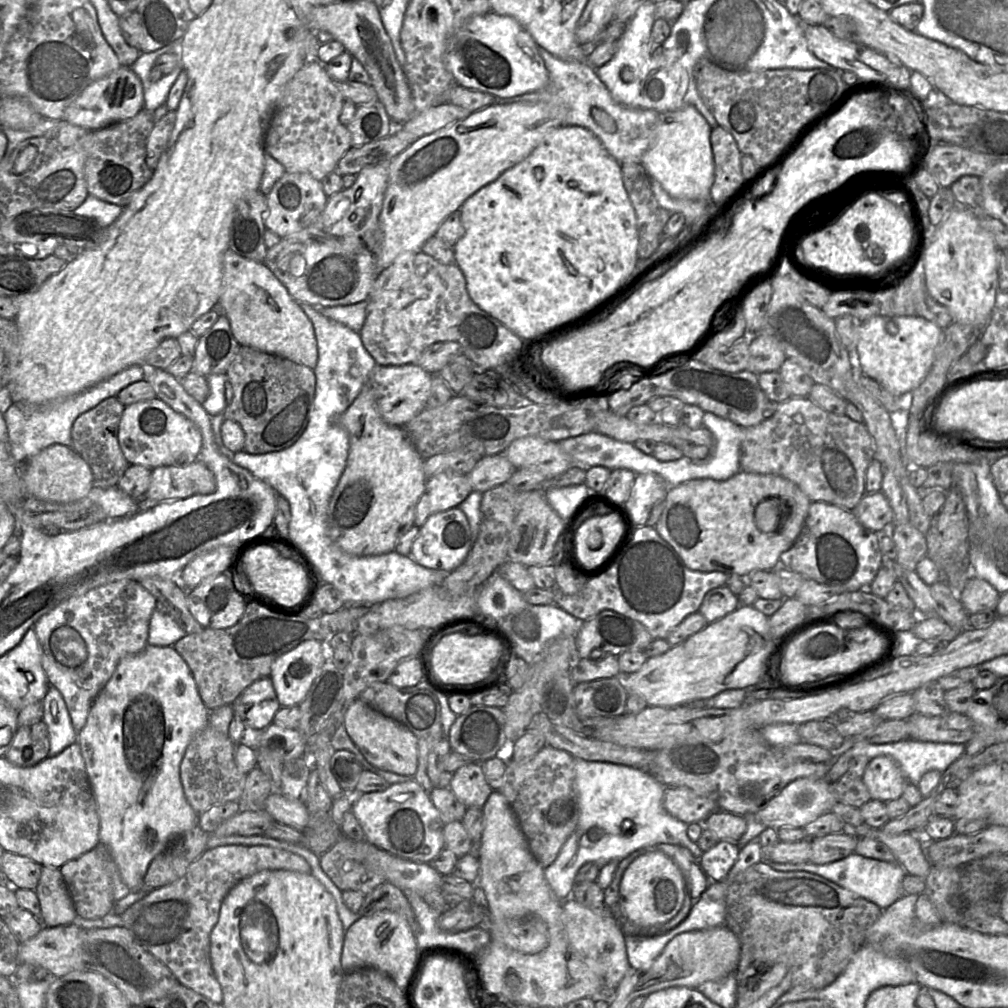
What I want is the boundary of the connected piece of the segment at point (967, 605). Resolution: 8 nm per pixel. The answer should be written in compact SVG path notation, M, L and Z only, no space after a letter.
M972 574L958 598L968 614L984 610L995 612L1001 594L987 581Z

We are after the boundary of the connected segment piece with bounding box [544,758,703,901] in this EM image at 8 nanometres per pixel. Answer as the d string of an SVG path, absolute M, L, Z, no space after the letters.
M577 758L575 759L574 783L580 811L577 826L553 863L544 868L545 879L560 900L568 900L576 874L587 862L594 862L602 867L612 860L620 861L638 849L658 844L680 845L687 848L697 859L702 856L701 849L687 835L689 824L674 818L665 809L664 795L667 787L647 771L626 765Z

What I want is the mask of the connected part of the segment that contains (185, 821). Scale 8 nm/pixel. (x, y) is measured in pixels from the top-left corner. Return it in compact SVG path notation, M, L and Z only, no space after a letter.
M147 645L141 652L122 658L117 667L94 699L84 726L77 733L77 743L85 763L88 780L94 794L99 815L99 843L107 848L115 862L123 882L129 889L137 889L144 879L152 860L167 850L185 832L198 826L199 815L187 801L180 779L180 764L191 740L209 725L210 710L204 705L191 670L173 646Z

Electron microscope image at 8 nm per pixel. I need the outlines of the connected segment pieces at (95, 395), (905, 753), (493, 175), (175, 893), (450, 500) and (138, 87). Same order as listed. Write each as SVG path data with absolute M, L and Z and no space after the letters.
M134 365L100 382L96 386L71 397L42 404L32 404L23 401L13 402L10 408L4 412L9 450L12 458L17 465L20 465L54 444L61 444L72 448L71 430L75 420L80 415L93 409L104 400L116 397L124 388L143 380L143 378L143 367Z
M905 739L897 742L873 744L866 741L854 741L851 749L851 759L856 755L865 755L869 759L877 756L892 758L901 768L905 778L914 786L918 786L921 777L928 771L937 770L943 773L955 760L966 751L965 745L957 743L936 743Z
M496 102L419 138L396 156L391 161L388 186L379 216L382 242L376 259L378 271L383 271L404 252L420 252L424 243L436 235L441 223L450 214L459 211L467 198L526 159L547 133L560 125L547 110L546 105L530 102Z
M224 845L207 849L192 862L185 875L174 883L156 888L129 906L121 915L121 924L132 933L136 942L165 964L179 983L203 995L214 1003L222 1003L223 991L210 957L210 935L219 920L223 900L242 880L266 870L288 870L311 874L305 858L292 852L269 846Z
M442 472L428 478L425 491L416 505L414 525L420 528L432 514L458 507L472 491L467 475Z
M120 66L109 75L88 85L64 112L63 120L86 130L106 128L134 117L144 109L144 89L130 67Z

